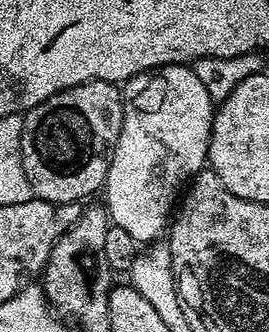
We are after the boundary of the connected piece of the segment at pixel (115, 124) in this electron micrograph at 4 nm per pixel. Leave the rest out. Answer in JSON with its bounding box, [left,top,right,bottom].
[20,79,124,203]

